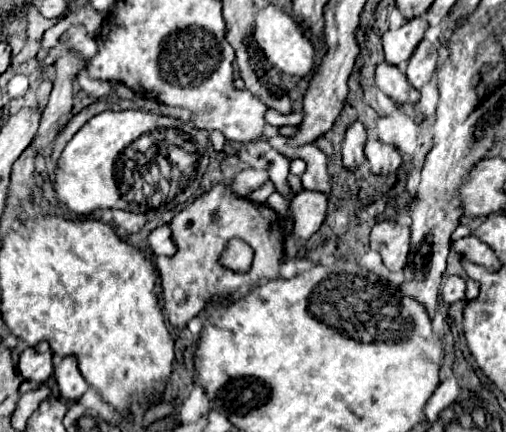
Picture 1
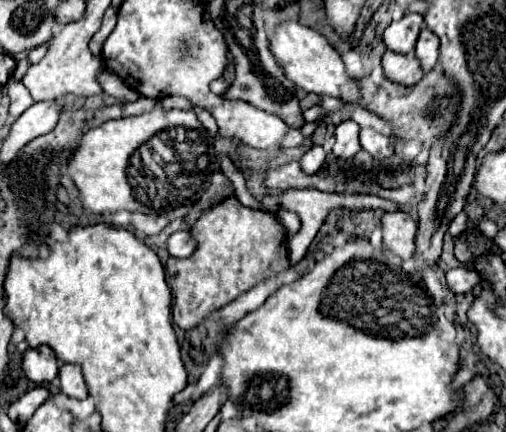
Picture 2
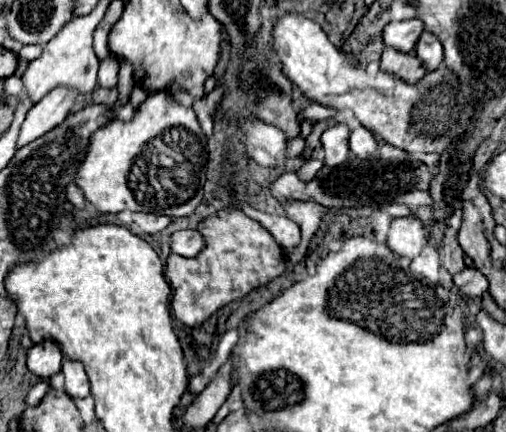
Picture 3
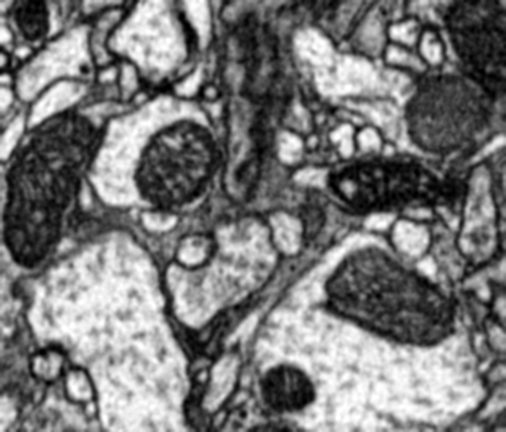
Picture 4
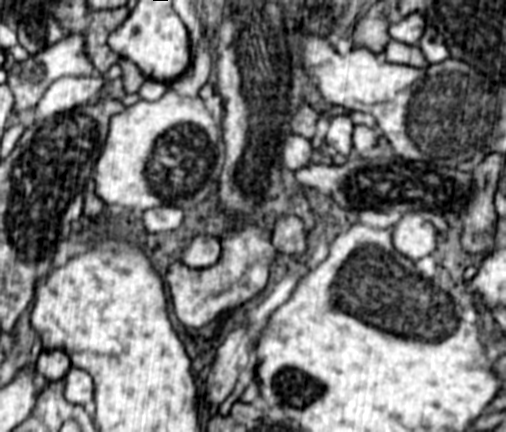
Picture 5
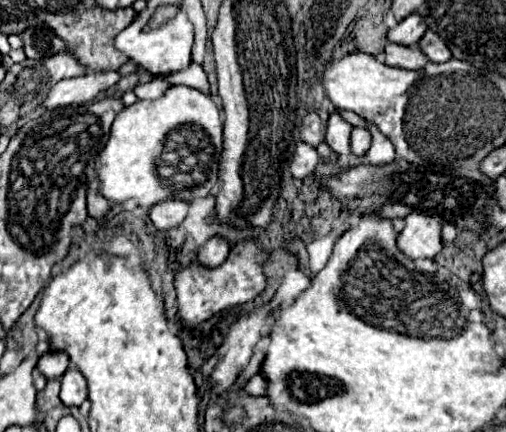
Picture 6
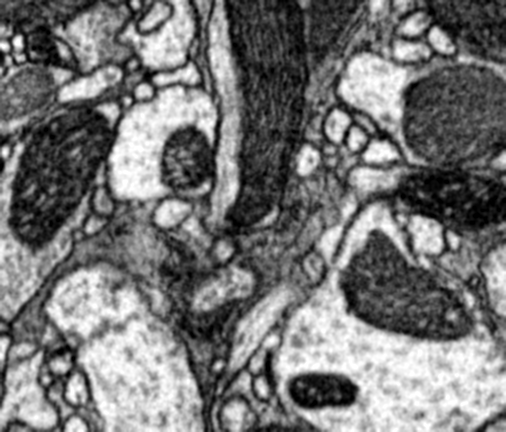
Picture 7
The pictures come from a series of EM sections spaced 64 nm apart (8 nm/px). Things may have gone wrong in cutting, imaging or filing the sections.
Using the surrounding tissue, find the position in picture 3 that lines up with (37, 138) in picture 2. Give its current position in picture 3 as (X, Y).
(38, 143)

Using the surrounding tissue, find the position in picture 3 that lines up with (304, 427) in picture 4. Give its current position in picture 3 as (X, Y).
(307, 427)

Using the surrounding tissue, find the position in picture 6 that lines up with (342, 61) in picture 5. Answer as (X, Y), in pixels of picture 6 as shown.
(338, 65)

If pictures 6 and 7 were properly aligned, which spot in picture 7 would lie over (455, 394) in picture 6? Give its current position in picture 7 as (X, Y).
(451, 391)

